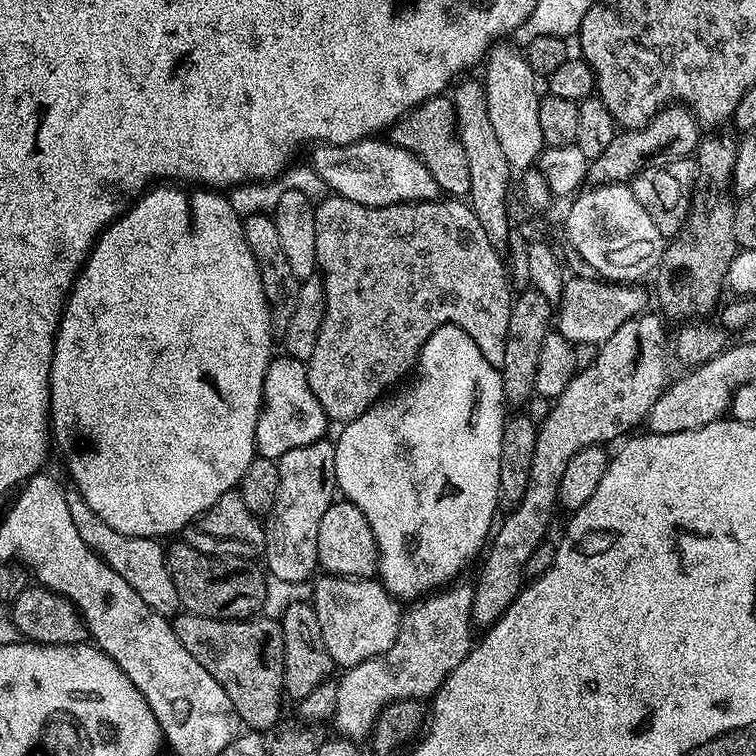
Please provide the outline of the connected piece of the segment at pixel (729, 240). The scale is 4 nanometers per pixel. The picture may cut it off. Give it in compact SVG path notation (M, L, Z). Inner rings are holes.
M716 130L713 136L705 135L699 146L697 146L694 153L694 163L696 166L696 183L694 185L695 191L692 194L692 208L688 212L688 220L684 224L683 230L677 235L673 237L664 248L663 254L660 256L660 261L657 264L657 267L654 272L654 277L656 276L656 296L654 292L654 300L656 300L661 308L659 311L667 318L678 318L677 320L688 320L691 318L702 318L702 316L708 313L718 302L718 296L723 291L724 288L724 278L725 274L728 272L728 268L730 266L730 262L733 261L736 253L740 250L740 243L735 237L734 232L734 220L735 220L735 210L736 204L734 203L734 199L732 200L732 196L734 197L733 188L734 185L732 183L732 175L734 174L734 166L736 165L736 150L738 147L737 137L732 137L728 132L718 132L722 130Z

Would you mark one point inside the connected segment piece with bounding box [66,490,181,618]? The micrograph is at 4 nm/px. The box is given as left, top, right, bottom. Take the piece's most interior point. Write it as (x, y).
(141, 560)

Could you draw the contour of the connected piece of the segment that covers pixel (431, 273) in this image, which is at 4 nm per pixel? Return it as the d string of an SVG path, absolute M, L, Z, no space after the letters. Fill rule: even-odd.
M335 194L325 197L321 204L315 205L314 218L316 266L324 282L324 317L322 330L318 330L318 343L314 346L314 354L310 354L306 361L306 367L310 390L314 390L314 398L322 402L322 410L329 421L336 423L337 420L340 426L348 424L389 389L399 385L415 369L426 338L430 338L438 326L448 323L444 312L436 308L436 240L480 240L480 244L472 244L472 252L460 252L460 256L456 256L456 252L444 252L444 256L448 256L448 272L452 272L452 276L460 276L460 280L456 280L460 288L464 288L464 276L468 276L468 280L476 280L476 272L472 272L472 268L484 268L484 264L492 268L492 264L496 264L496 272L488 272L488 288L496 284L492 336L488 336L488 340L480 340L478 350L482 350L486 362L500 366L500 352L504 354L506 351L506 344L500 344L500 332L504 332L504 320L510 322L514 296L501 253L491 244L484 244L486 233L463 199L416 200L413 204L371 208Z

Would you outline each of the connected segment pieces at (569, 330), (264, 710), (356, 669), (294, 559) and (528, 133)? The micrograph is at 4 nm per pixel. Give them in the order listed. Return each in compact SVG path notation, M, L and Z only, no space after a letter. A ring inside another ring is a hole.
M579 274L565 279L564 290L554 316L554 328L561 336L571 340L573 345L590 342L604 344L627 320L641 315L650 304L650 296L632 282L609 282L603 278L582 278Z
M184 612L171 621L178 642L203 666L210 678L226 690L226 698L240 716L241 725L252 730L275 729L280 716L280 700L285 699L284 670L278 663L284 643L279 619L257 615L247 620L219 620Z
M453 582L413 603L403 613L398 638L390 650L347 669L338 680L336 732L353 742L371 737L382 709L395 700L427 701L474 647L472 623L473 585Z
M325 438L310 442L310 446L298 446L279 458L278 498L263 521L262 560L275 580L303 584L313 579L312 571L317 571L318 525L326 515L326 510L334 503L338 492L334 470L335 453L335 443Z
M497 42L488 49L483 61L486 106L490 123L494 126L495 137L502 140L506 158L516 170L531 169L539 161L546 145L542 138L542 125L538 123L538 106L542 92L536 89L538 77L528 65L523 51L515 43Z

